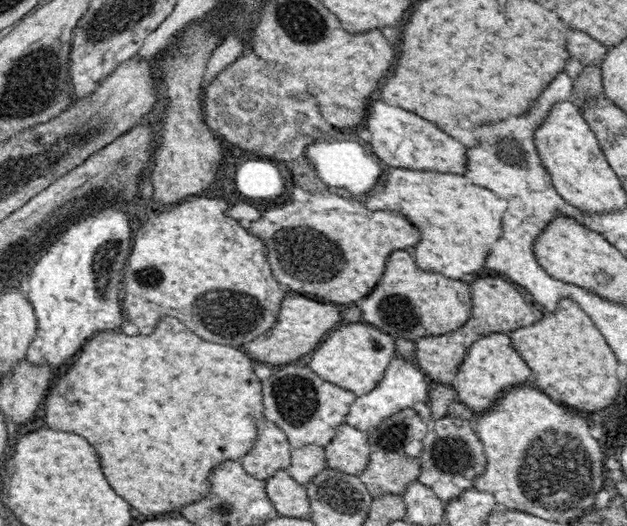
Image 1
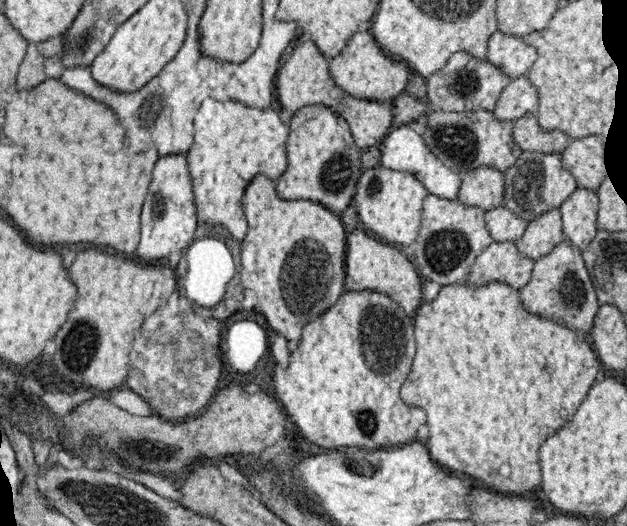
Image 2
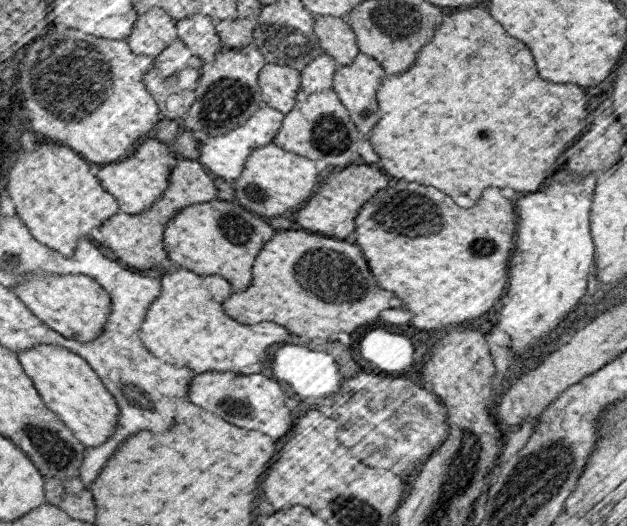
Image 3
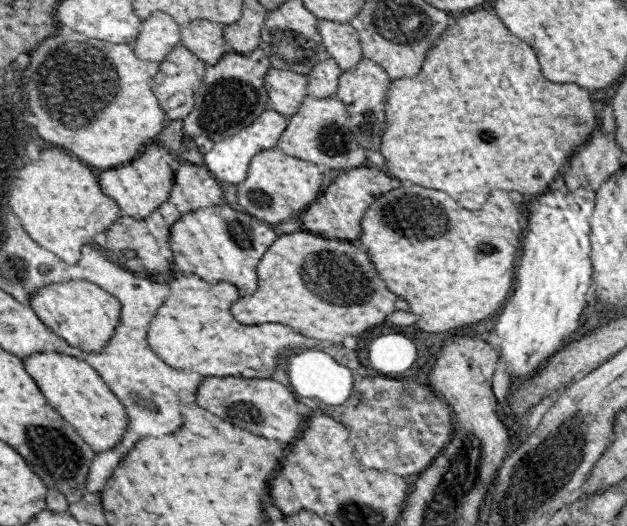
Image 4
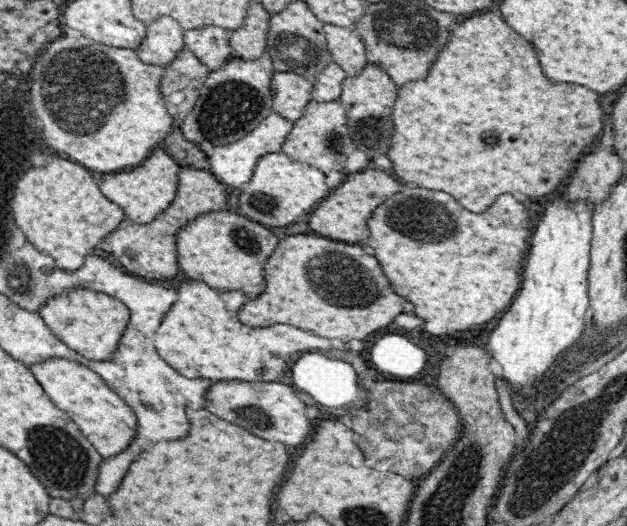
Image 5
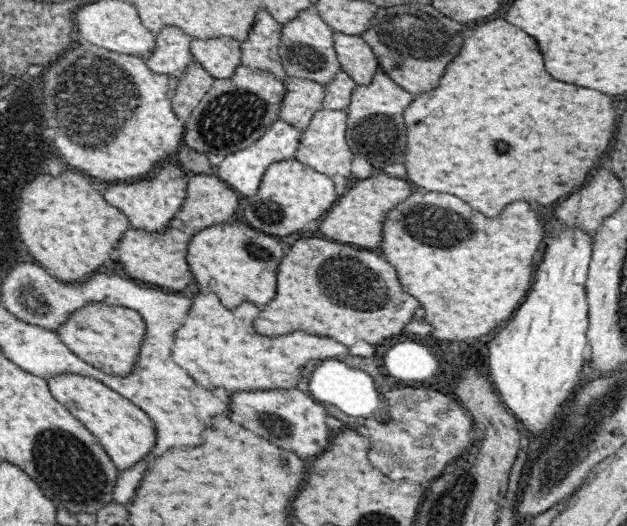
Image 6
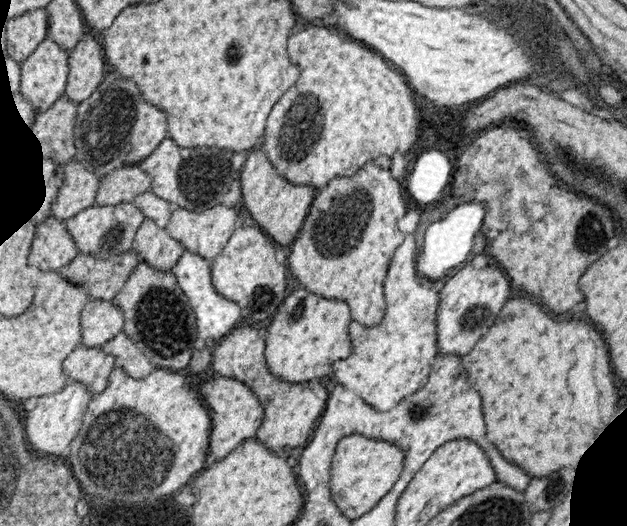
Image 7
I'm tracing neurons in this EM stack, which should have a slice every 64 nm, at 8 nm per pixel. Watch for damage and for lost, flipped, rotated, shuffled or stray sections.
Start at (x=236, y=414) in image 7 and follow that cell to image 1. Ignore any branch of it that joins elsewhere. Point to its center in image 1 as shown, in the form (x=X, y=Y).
(x=491, y=365)

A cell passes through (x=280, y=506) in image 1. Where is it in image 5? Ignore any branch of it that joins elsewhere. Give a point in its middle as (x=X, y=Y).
(x=346, y=50)

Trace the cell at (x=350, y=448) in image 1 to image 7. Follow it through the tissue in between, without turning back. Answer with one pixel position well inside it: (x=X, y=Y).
(x=152, y=245)

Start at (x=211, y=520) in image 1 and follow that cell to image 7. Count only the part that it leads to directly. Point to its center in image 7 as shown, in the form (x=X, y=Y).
(x=115, y=127)

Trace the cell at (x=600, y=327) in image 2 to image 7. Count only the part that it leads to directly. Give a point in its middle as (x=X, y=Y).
(x=86, y=67)

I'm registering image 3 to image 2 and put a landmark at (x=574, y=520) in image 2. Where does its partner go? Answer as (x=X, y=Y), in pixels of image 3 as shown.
(x=618, y=60)

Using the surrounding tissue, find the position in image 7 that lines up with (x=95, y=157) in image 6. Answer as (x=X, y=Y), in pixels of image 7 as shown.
(x=176, y=463)

